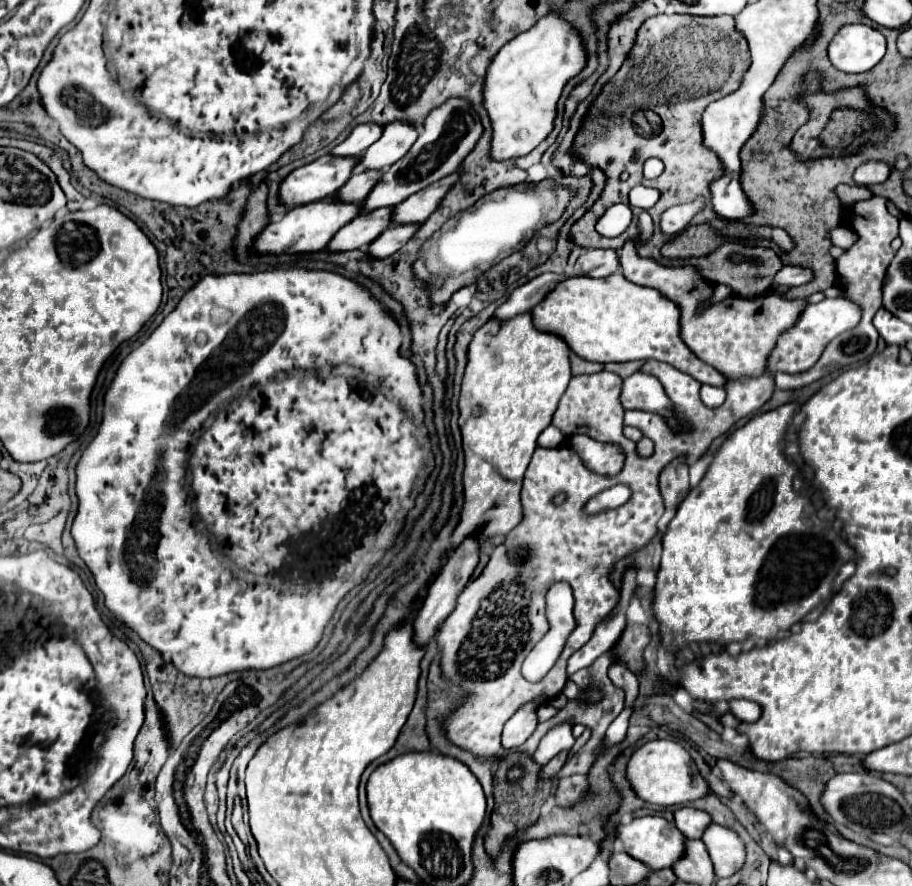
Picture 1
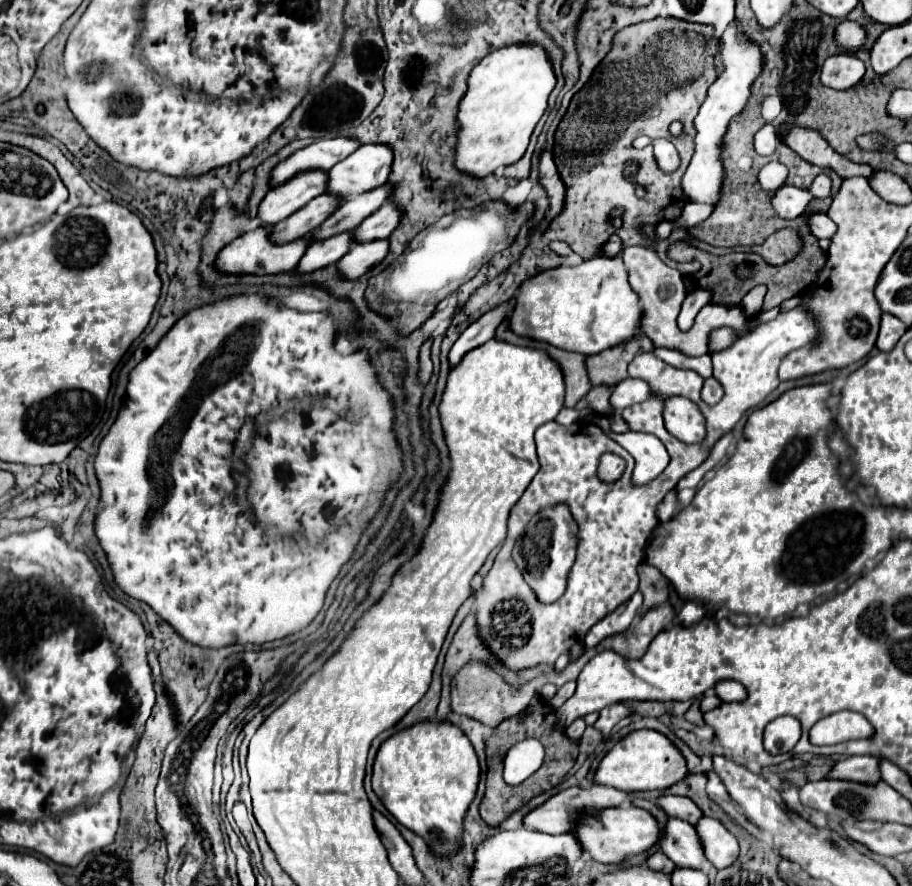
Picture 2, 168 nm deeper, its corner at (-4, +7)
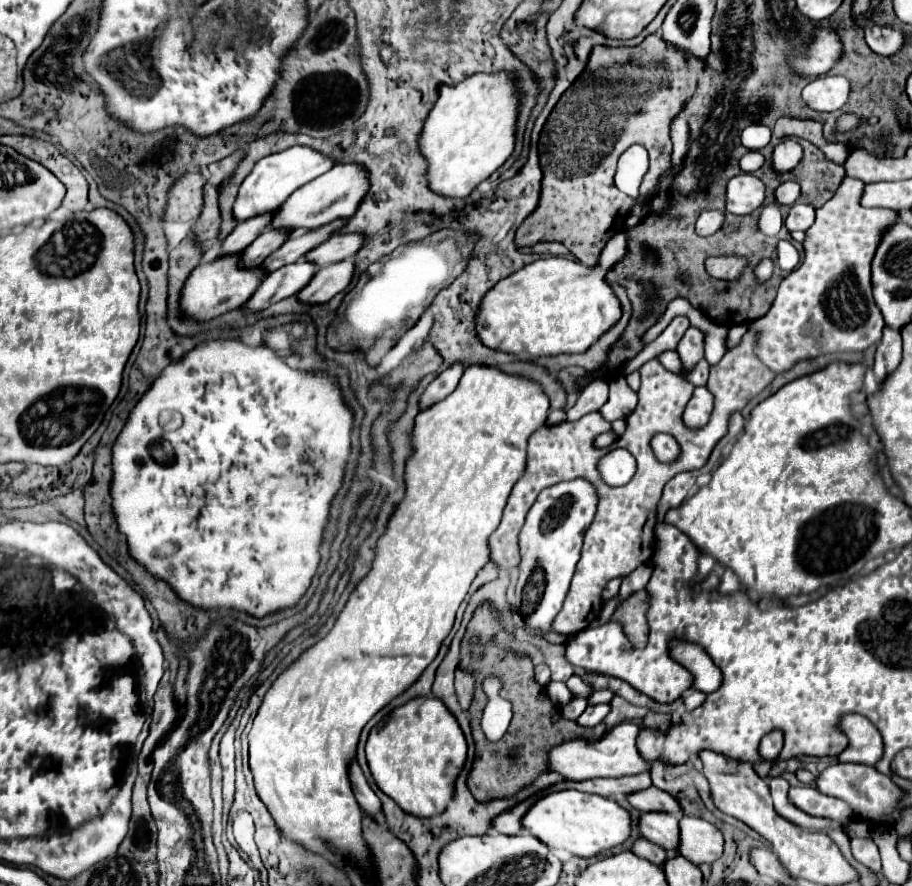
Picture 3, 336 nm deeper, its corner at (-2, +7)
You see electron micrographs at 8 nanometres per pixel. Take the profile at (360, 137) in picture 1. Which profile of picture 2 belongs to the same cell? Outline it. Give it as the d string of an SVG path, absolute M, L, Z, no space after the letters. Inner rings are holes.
M335 137L335 139L317 141L297 153L293 153L283 163L279 163L271 171L271 187L291 179L297 171L307 171L307 169L329 171L341 159L351 155L359 145L361 143L357 143L357 139L349 139L349 137Z

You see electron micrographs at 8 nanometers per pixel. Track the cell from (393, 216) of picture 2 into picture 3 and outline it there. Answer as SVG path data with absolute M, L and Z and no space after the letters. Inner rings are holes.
M347 233L347 235L335 235L325 239L323 243L319 243L319 247L313 247L305 261L315 263L317 267L325 267L331 263L339 263L339 261L347 261L349 257L353 257L359 247L363 245L363 239L357 233Z

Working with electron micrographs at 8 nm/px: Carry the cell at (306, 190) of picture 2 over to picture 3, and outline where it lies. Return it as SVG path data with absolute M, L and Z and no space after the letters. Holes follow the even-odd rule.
M259 215L255 219L247 219L247 221L239 223L231 231L231 235L221 243L219 255L223 257L223 255L233 255L233 253L243 251L247 245L251 245L255 241L255 237L259 233L263 233L267 229L269 221L271 221L271 215Z

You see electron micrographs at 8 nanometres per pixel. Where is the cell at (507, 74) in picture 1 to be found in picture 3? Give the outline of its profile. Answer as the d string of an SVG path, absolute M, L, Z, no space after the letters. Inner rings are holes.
M507 73L495 75L471 75L455 87L443 87L437 103L425 119L423 131L419 135L419 151L427 159L427 187L443 197L463 199L491 173L505 163L515 145L515 117L517 117L517 89Z

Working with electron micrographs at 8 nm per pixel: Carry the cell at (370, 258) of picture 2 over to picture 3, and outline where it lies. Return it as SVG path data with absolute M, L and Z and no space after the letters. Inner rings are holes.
M339 261L319 269L313 279L297 293L297 299L305 305L329 303L339 291L343 291L353 277L353 263Z

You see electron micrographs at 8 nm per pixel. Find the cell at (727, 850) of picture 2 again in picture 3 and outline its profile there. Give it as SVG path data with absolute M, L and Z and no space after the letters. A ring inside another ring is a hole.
M681 817L679 821L679 855L695 865L713 863L723 853L721 831L699 817Z

